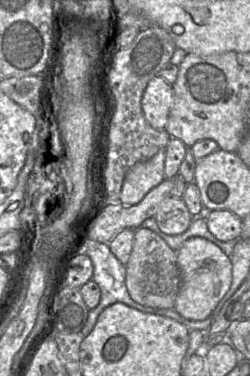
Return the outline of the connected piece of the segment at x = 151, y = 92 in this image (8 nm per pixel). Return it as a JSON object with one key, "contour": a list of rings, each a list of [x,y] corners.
{"contour":[[[160,76],[147,84],[141,105],[146,121],[157,130],[165,130],[170,110],[174,103],[172,84]]]}

